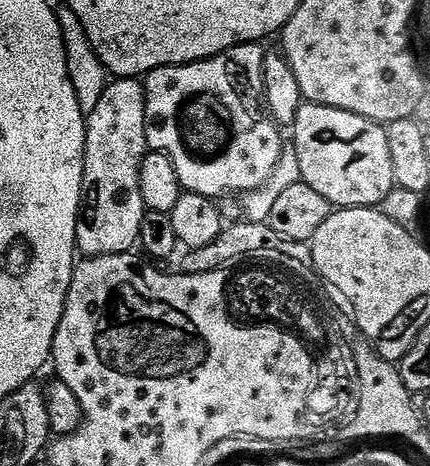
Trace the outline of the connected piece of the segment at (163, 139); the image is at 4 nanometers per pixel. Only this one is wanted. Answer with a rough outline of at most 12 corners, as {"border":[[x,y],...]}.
{"border":[[264,48],[145,76],[145,133],[179,186],[257,189],[285,140]]}

